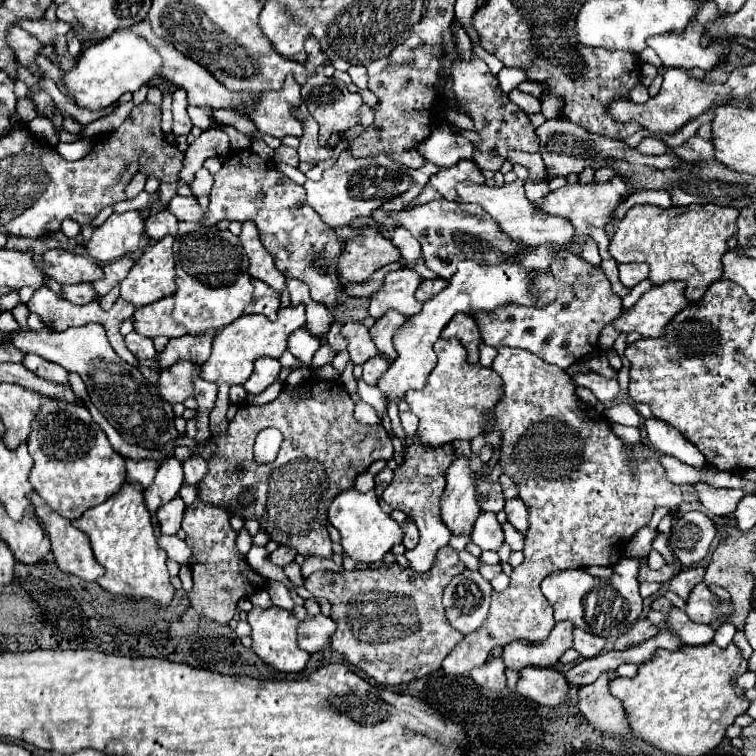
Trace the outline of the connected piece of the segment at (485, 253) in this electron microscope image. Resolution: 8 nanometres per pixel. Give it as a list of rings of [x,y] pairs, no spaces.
[[[430,201],[426,205],[392,211],[388,217],[398,225],[410,231],[422,245],[422,257],[426,267],[438,277],[450,279],[457,270],[462,259],[478,259],[478,263],[498,263],[502,255],[516,255],[522,251],[520,245],[510,243],[490,215],[482,211],[478,205],[466,205],[458,201]]]

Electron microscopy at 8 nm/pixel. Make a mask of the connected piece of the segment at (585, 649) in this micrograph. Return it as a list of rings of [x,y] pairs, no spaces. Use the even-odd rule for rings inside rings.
[[[574,627],[574,649],[582,655],[582,657],[586,657],[586,655],[590,655],[590,657],[594,657],[594,655],[598,655],[602,649],[604,649],[604,645],[606,645],[606,641],[602,639],[602,637],[598,637],[598,635],[592,635],[592,633],[586,633],[586,631],[582,631],[582,629],[578,629],[578,627]]]

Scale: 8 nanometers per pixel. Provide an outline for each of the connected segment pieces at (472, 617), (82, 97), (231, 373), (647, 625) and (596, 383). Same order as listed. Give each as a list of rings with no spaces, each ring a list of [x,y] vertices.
[[[466,569],[456,575],[444,591],[444,607],[446,617],[454,629],[462,635],[468,635],[482,627],[488,617],[492,585],[482,579],[478,571]]]
[[[118,31],[94,45],[88,45],[80,55],[78,65],[64,75],[64,83],[70,95],[76,99],[78,107],[98,111],[114,105],[120,95],[128,91],[134,93],[140,87],[148,85],[148,81],[160,75],[160,69],[162,57],[154,45],[132,31]]]
[[[288,305],[278,311],[276,321],[268,321],[262,315],[242,315],[234,323],[226,325],[216,337],[212,345],[212,353],[208,361],[202,365],[202,379],[212,381],[216,385],[228,383],[228,385],[242,385],[254,367],[254,361],[258,357],[274,357],[280,359],[280,355],[286,351],[286,341],[298,327],[306,325],[306,309],[304,305]]]
[[[638,619],[624,635],[620,635],[614,643],[614,649],[626,649],[626,647],[634,647],[650,637],[654,637],[658,633],[658,629],[650,623],[650,619]]]
[[[574,373],[572,381],[578,387],[590,389],[602,403],[614,401],[616,395],[620,393],[620,387],[618,387],[616,379],[606,379],[606,377],[600,377],[596,373]]]

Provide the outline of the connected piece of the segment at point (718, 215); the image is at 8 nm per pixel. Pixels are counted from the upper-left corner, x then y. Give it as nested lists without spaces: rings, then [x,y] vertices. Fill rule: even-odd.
[[[634,205],[616,225],[610,243],[610,255],[616,263],[642,261],[650,267],[648,281],[662,285],[666,281],[684,281],[686,299],[698,301],[706,285],[722,277],[722,255],[728,251],[726,239],[736,235],[738,211],[718,205],[686,205],[662,209],[656,205]]]

